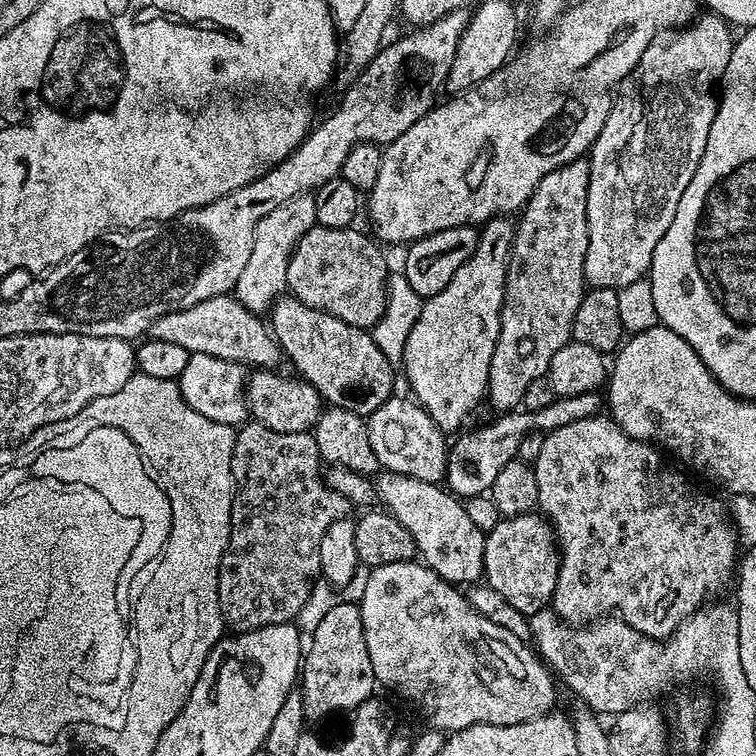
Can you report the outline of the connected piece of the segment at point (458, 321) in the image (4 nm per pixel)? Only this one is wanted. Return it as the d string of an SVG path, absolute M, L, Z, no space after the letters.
M493 218L487 221L479 231L474 254L462 262L462 266L458 266L448 285L423 301L417 321L406 339L402 365L404 376L412 387L411 395L417 404L428 411L430 418L445 434L451 434L475 410L476 403L485 399L490 358L494 358L494 346L500 333L500 308L504 305L506 270L515 236L516 229L511 219Z

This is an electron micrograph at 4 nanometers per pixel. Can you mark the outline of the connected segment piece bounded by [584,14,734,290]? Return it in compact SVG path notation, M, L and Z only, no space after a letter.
M715 14L697 15L695 21L679 30L673 30L652 41L652 45L644 51L638 66L626 77L614 93L612 109L606 118L606 126L598 134L590 151L587 153L590 182L586 194L586 222L588 223L588 245L586 246L586 266L584 267L585 281L593 288L614 288L630 286L630 282L645 279L648 267L654 258L654 246L670 230L670 222L674 222L674 210L678 210L678 201L682 198L682 190L690 186L690 178L694 178L694 170L698 170L698 162L702 162L702 154L706 150L706 138L710 138L710 126L716 117L718 89L721 87L724 71L730 62L732 45L734 43L733 29L728 21Z

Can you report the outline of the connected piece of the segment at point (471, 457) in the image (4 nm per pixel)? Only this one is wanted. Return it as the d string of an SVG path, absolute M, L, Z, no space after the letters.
M599 391L573 396L557 396L550 406L542 406L542 410L513 410L507 414L497 415L493 424L484 424L473 432L468 432L455 445L451 445L448 454L448 471L446 488L457 498L483 496L489 491L502 471L506 462L517 459L519 443L530 432L545 434L558 430L558 426L567 426L578 418L590 418L597 415L602 408L602 396Z

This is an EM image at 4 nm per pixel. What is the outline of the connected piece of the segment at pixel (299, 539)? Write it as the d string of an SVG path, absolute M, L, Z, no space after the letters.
M248 422L236 432L234 442L234 454L232 455L232 482L234 491L232 493L232 525L230 526L230 538L228 539L228 549L225 550L223 558L220 560L220 573L218 574L218 598L220 599L220 612L224 616L225 625L233 633L249 632L262 626L270 624L286 624L295 621L296 615L308 604L308 599L312 596L312 587L320 576L320 540L326 534L326 530L335 520L341 519L343 508L346 508L346 501L340 496L333 494L326 487L323 479L308 480L304 484L304 460L300 456L295 456L292 452L272 452L273 432L266 426L255 422Z

